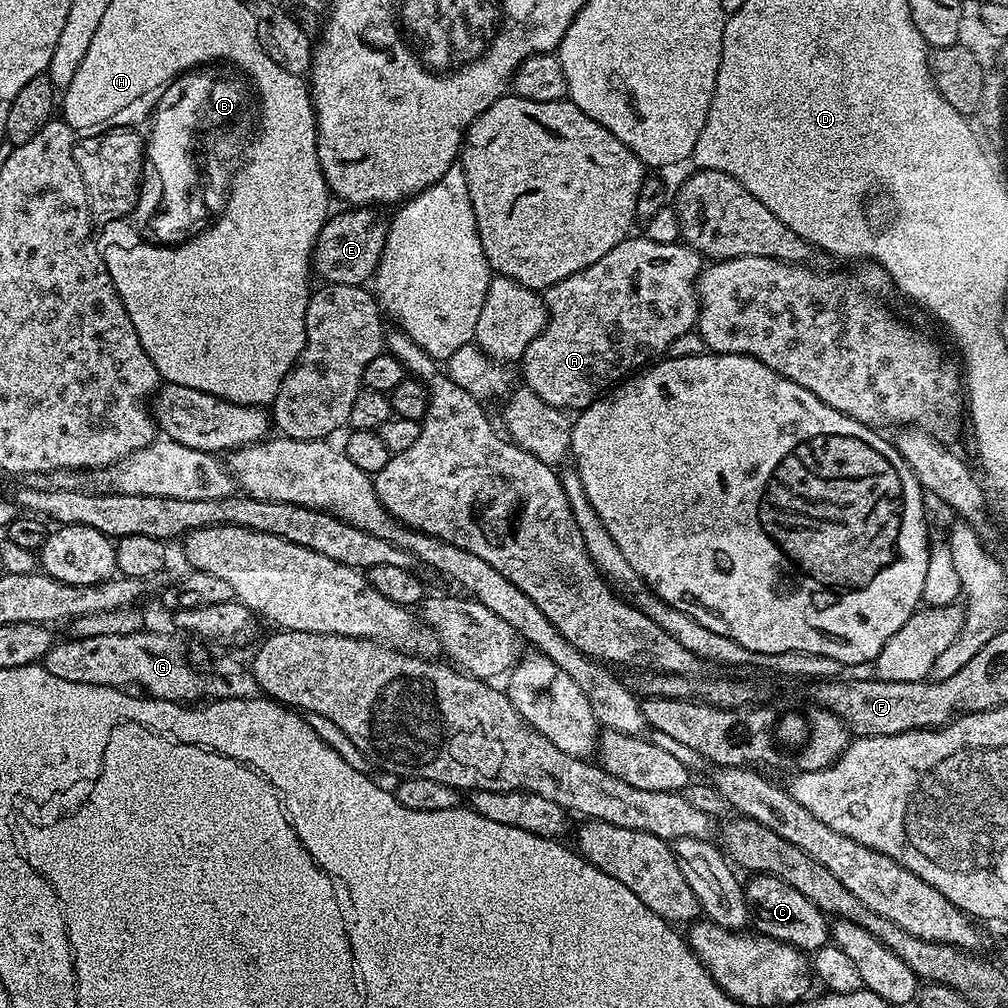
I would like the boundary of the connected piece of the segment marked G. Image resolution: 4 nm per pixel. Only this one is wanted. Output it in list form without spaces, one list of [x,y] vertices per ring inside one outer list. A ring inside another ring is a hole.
[[[141,630],[128,635],[94,635],[90,637],[75,637],[74,640],[57,641],[42,659],[44,668],[56,678],[68,682],[86,682],[88,685],[110,685],[112,688],[130,688],[132,684],[142,686],[150,696],[157,700],[178,701],[194,704],[203,701],[213,689],[213,697],[217,700],[232,698],[254,697],[261,693],[251,669],[232,658],[222,658],[214,664],[214,675],[208,670],[205,658],[190,652],[188,644],[181,635],[164,632],[148,632]]]

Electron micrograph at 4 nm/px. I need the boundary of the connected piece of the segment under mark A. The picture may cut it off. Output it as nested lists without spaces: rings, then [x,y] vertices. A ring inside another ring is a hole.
[[[626,238],[622,242],[618,242],[618,246],[614,246],[614,250],[610,250],[610,254],[598,258],[598,262],[594,262],[594,266],[590,266],[584,272],[570,274],[570,278],[550,286],[543,293],[544,304],[548,308],[548,324],[542,330],[542,334],[538,334],[538,338],[534,338],[534,342],[530,342],[530,346],[526,346],[522,357],[522,365],[524,364],[523,383],[542,402],[548,403],[550,407],[561,410],[569,410],[568,408],[583,410],[587,408],[588,405],[599,400],[601,395],[607,393],[617,382],[623,381],[629,374],[643,369],[649,362],[663,357],[667,353],[668,347],[674,342],[674,338],[691,332],[697,327],[700,315],[700,302],[696,295],[696,279],[699,278],[702,271],[702,257],[700,253],[695,252],[693,248],[688,247],[683,242],[663,244],[662,242],[654,242],[647,238],[641,238],[641,240],[632,239]]]

